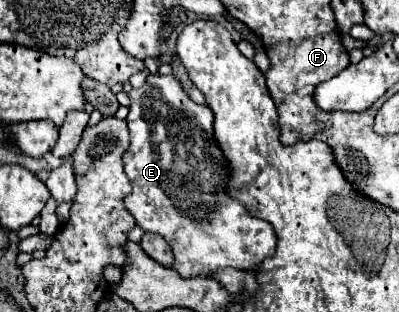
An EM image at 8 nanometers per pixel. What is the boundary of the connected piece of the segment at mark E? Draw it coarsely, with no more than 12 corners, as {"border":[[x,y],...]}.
{"border":[[130,91],[128,213],[180,277],[256,271],[276,233],[228,191],[214,113]]}

